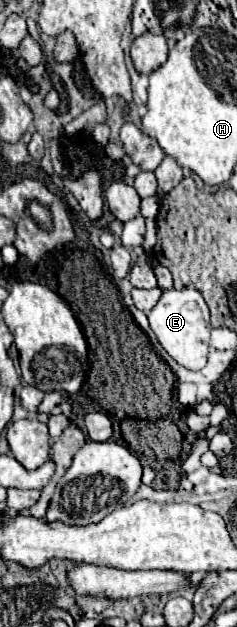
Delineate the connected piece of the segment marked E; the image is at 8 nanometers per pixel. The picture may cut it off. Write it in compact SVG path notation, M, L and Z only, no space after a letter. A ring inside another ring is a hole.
M188 285L184 289L164 289L160 301L152 307L148 313L148 321L152 331L156 333L160 345L166 349L166 353L180 363L182 367L190 371L198 371L208 361L208 341L210 341L210 311L202 297L202 293Z

